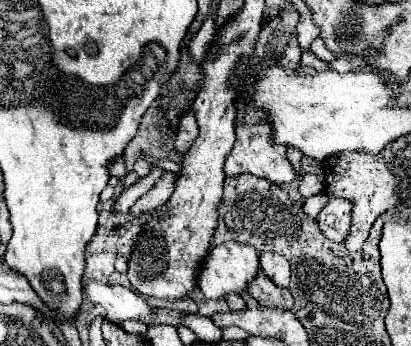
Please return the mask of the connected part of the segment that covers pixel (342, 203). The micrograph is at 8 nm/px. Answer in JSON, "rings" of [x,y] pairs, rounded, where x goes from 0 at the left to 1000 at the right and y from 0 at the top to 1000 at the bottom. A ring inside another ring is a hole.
{"rings":[[[808,569],[774,621],[774,656],[783,679],[818,702],[837,702],[852,668],[852,610],[856,610],[856,587],[847,575]]]}

